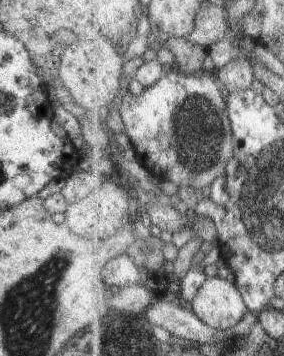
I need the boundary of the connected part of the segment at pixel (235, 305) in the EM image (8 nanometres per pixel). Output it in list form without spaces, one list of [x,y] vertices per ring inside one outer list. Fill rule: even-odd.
[[[220,275],[202,285],[192,306],[201,319],[222,330],[235,327],[251,310],[237,282]]]

